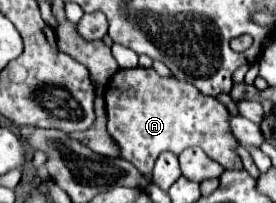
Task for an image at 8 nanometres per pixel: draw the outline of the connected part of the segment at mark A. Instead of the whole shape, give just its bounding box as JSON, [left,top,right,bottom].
[104,67,244,179]

